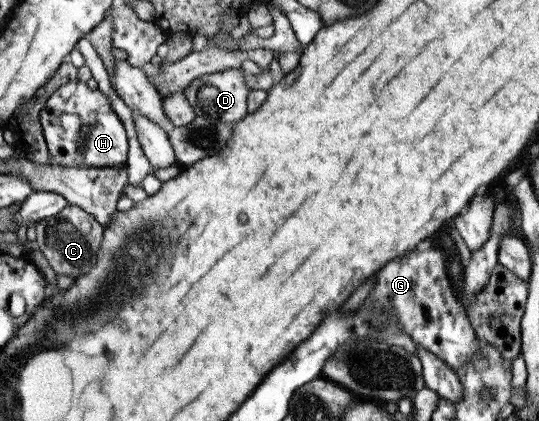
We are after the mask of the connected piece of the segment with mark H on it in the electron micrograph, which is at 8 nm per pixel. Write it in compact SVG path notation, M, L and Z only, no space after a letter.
M72 81L58 87L48 97L44 109L40 109L40 124L44 130L44 138L48 145L51 161L48 165L59 167L117 167L126 163L129 153L129 142L124 124L112 109L112 101L99 89L87 87L86 82Z

